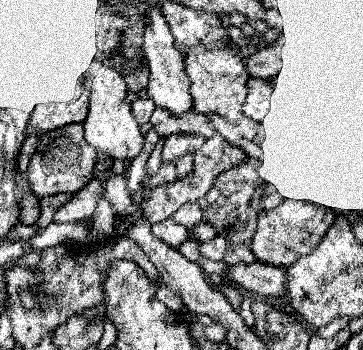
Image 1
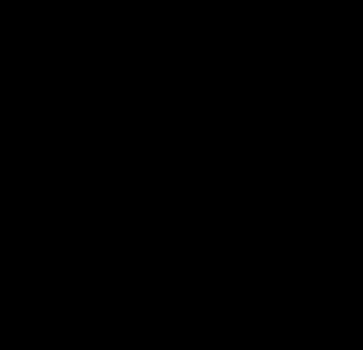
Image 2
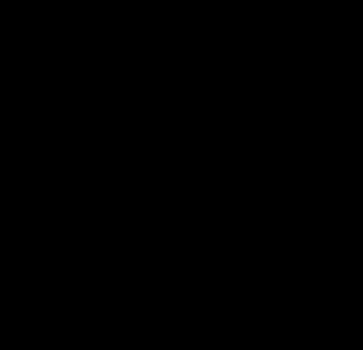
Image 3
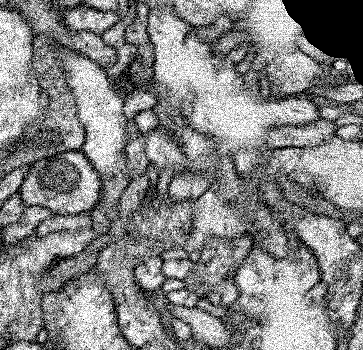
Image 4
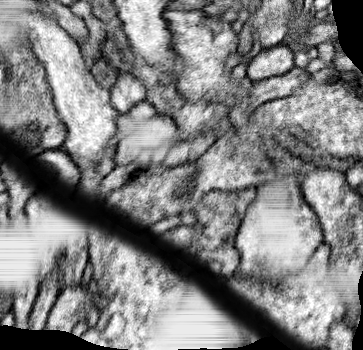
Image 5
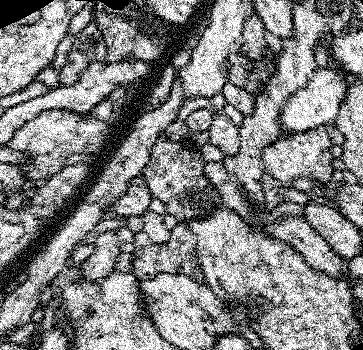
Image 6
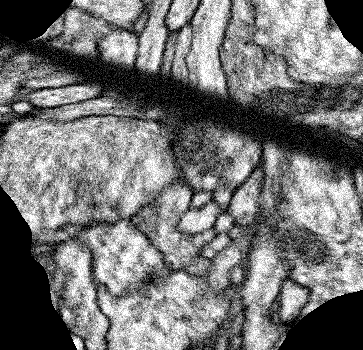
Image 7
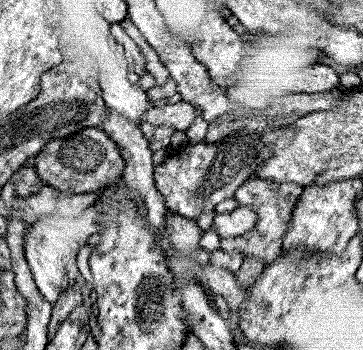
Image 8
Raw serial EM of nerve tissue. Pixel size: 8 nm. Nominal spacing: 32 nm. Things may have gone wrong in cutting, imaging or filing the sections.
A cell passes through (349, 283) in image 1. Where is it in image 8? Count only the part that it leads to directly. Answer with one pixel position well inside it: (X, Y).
(295, 299)

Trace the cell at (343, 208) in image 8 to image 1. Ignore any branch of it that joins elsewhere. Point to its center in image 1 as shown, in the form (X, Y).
(285, 234)

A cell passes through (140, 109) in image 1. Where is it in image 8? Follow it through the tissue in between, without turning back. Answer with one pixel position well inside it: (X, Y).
(160, 138)

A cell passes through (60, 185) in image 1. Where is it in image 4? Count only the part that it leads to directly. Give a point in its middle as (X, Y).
(61, 184)

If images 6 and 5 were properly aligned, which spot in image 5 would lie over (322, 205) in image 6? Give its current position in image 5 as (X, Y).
(251, 60)

